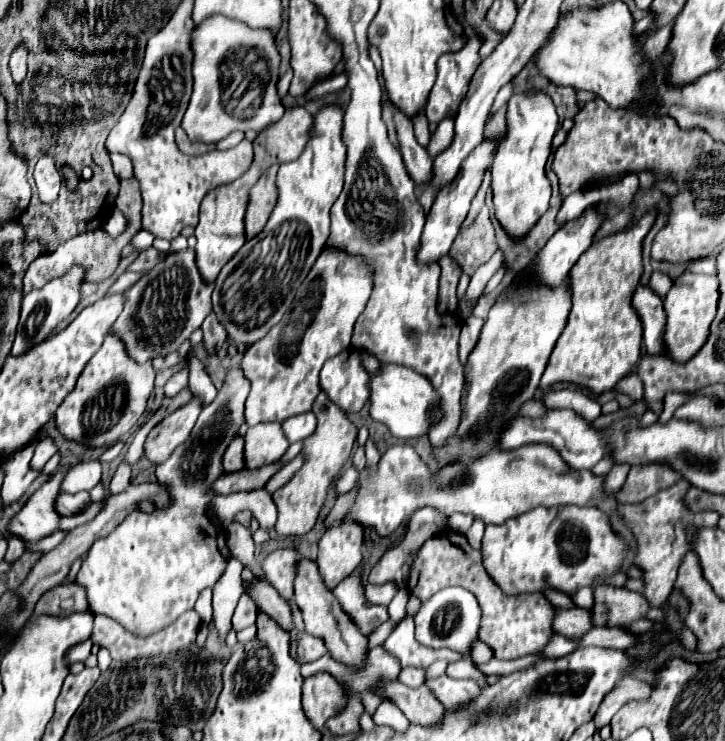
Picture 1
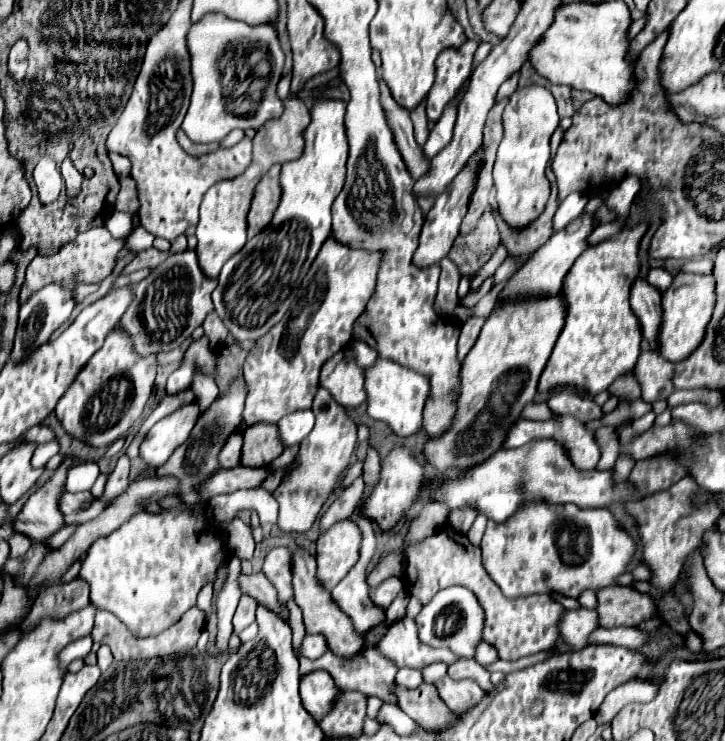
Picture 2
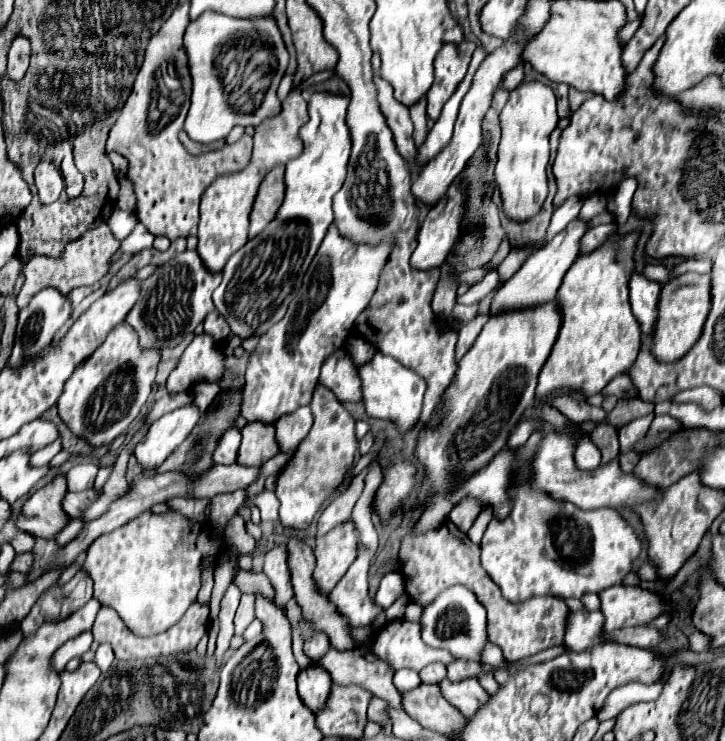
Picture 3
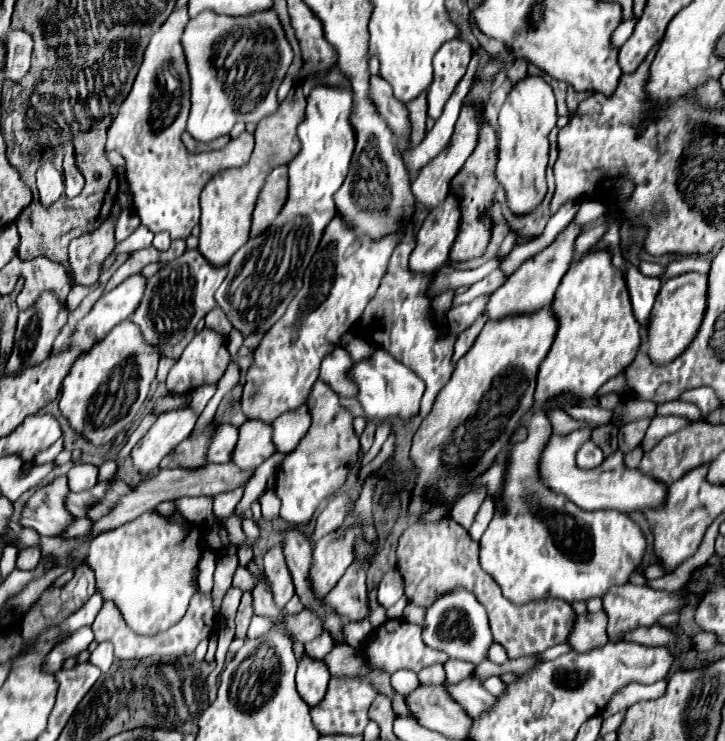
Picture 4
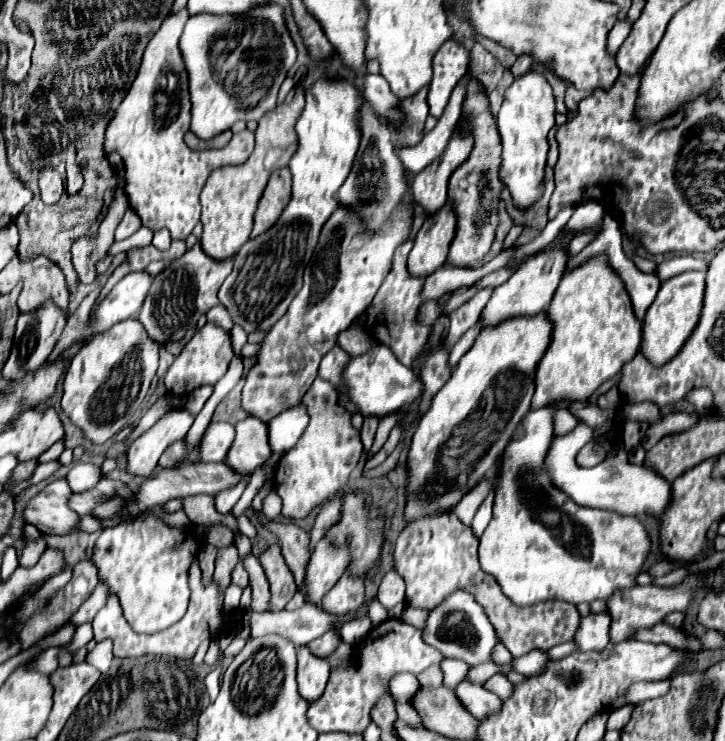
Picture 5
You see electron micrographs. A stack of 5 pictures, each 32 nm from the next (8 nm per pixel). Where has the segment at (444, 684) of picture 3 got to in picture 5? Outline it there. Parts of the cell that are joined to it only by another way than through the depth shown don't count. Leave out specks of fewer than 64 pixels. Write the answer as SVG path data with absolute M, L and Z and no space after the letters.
M460 682L456 686L456 696L460 698L460 702L466 706L466 710L476 716L478 720L484 720L488 716L494 716L500 712L502 708L502 700L488 692L484 686L476 686L476 684L468 684L468 682Z

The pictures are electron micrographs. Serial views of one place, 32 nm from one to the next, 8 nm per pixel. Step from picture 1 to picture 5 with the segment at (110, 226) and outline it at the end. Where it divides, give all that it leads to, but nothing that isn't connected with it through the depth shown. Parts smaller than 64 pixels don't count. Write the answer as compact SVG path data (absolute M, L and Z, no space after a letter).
M128 208L128 212L122 218L122 224L116 228L116 240L124 240L124 238L132 236L140 226L142 226L140 218L136 216L136 212L132 212L132 208Z

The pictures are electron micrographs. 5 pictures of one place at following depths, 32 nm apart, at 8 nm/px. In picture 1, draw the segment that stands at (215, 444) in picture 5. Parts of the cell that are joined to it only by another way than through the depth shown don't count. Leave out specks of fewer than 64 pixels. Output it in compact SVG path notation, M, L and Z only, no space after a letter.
M242 436L232 438L226 452L222 454L222 466L224 466L224 470L244 468L244 440L242 440Z

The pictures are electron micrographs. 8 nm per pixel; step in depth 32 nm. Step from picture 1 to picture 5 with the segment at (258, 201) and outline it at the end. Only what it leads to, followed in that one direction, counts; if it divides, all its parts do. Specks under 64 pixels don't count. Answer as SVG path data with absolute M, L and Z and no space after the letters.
M286 166L286 168L276 170L268 180L264 196L260 198L260 208L256 210L252 238L264 234L270 226L276 224L286 204L290 202L290 196L292 196L292 174Z

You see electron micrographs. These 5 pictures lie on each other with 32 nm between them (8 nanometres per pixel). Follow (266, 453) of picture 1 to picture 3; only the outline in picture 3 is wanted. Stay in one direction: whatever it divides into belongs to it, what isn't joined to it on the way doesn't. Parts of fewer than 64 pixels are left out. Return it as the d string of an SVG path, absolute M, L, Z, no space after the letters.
M248 422L242 430L242 442L238 448L236 462L240 466L262 466L268 458L280 452L274 440L274 426L266 422Z

